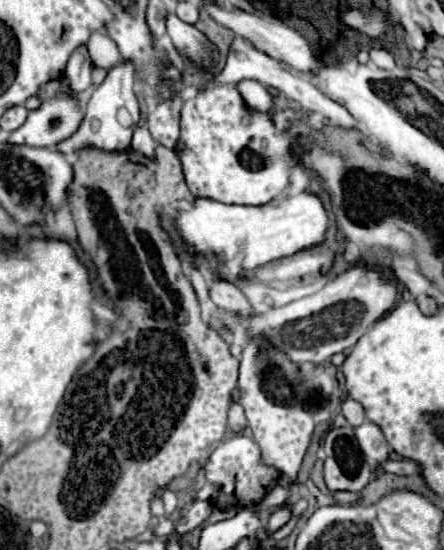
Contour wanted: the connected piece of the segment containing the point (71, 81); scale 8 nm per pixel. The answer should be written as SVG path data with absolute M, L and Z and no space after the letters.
M79 47L71 55L63 73L63 79L67 81L71 93L81 93L91 87L91 69L93 69L93 63L89 59L87 47Z

